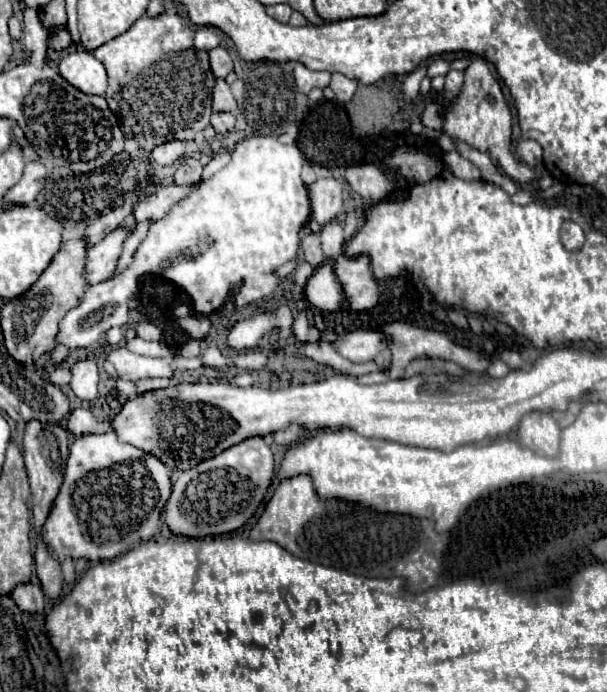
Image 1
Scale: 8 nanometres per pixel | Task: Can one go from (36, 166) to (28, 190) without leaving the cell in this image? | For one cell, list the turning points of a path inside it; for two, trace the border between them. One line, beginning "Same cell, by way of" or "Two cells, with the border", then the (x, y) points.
Same cell, by way of (26, 190)

